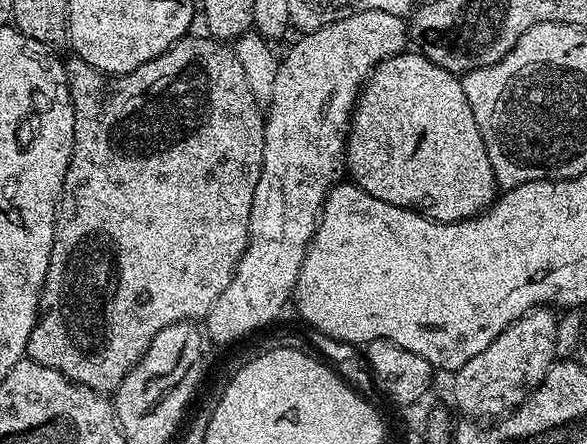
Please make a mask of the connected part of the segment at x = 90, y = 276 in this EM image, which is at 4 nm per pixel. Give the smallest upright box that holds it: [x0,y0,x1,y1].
[26,37,266,395]

